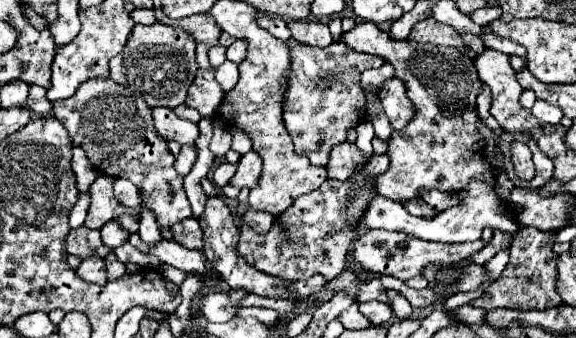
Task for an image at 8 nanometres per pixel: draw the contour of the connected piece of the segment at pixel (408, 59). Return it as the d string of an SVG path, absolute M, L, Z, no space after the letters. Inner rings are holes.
M358 23L352 31L342 35L342 43L352 47L354 51L378 55L384 61L392 63L394 75L404 81L406 93L408 93L408 97L412 101L412 107L414 107L412 121L404 129L394 131L390 141L388 141L390 167L380 177L376 177L376 189L380 191L380 195L390 197L394 201L406 201L406 199L418 197L420 189L438 189L438 191L458 193L460 189L464 189L464 185L468 185L470 179L480 179L488 185L496 185L496 177L502 171L520 189L540 189L552 179L554 163L550 161L550 157L546 157L538 149L532 135L528 135L528 133L506 133L506 131L498 135L482 123L482 119L478 117L478 111L476 111L476 97L482 93L482 81L476 73L474 61L466 53L458 51L456 47L434 45L434 43L416 43L416 41L410 41L410 39L392 41L392 37L388 37L388 33L382 31L376 23ZM512 141L526 141L532 149L532 160L536 165L536 177L530 183L518 179L516 173L514 173L514 167L512 167L512 161L510 161L510 143ZM496 149L502 151L502 169L500 169L500 163L496 161Z

